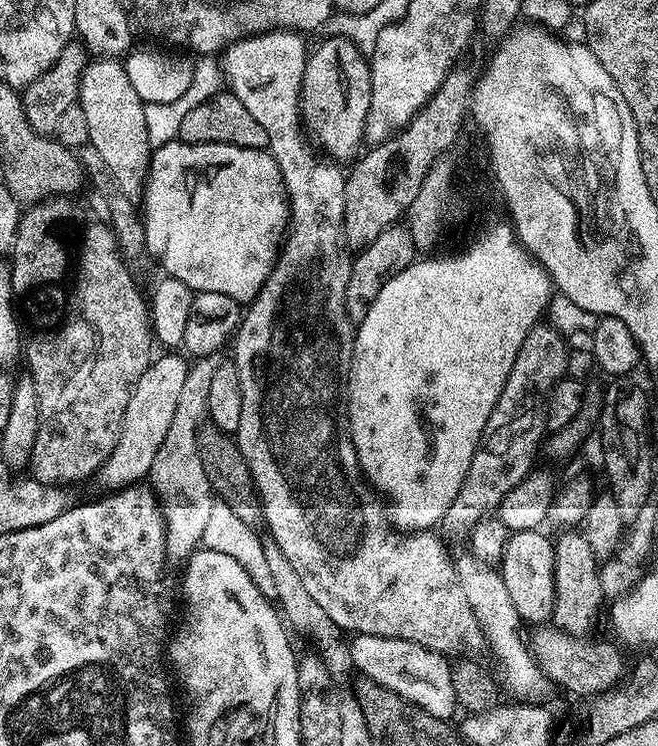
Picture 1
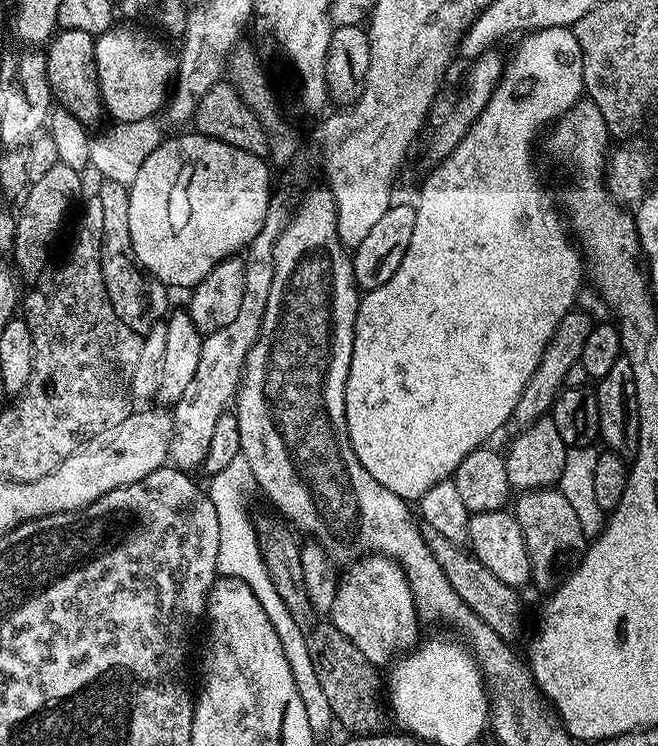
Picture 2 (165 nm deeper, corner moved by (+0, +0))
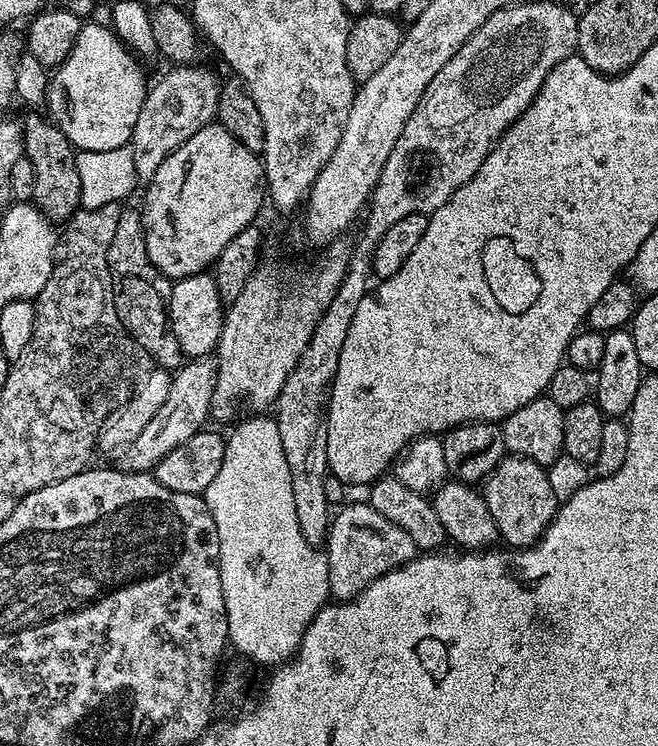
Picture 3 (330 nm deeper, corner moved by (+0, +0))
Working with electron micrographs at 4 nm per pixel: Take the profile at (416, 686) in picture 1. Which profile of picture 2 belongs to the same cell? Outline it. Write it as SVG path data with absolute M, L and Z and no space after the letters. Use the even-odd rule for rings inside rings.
M375 554L361 556L359 560L351 561L343 569L336 585L330 619L334 626L338 626L338 630L342 630L342 634L346 634L346 638L350 638L350 642L354 642L354 646L358 646L358 650L362 650L365 658L377 666L391 665L397 657L417 647L418 644L418 639L416 640L418 617L412 591L406 574L389 556Z

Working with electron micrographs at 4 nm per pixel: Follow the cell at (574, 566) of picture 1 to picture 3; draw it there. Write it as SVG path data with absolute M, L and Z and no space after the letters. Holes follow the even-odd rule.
M511 454L505 455L499 466L483 481L482 495L486 506L490 506L490 515L494 518L494 526L500 531L499 539L505 540L507 547L512 550L530 548L544 537L544 531L550 526L556 516L558 501L550 488L548 468L534 462L530 458L522 458Z

